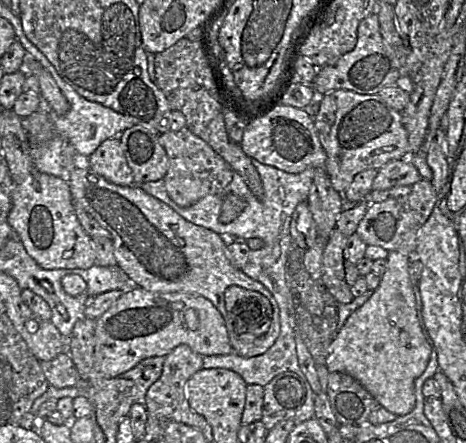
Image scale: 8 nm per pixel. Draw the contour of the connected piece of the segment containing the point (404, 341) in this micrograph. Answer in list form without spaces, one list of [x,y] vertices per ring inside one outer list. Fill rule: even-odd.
[[[389,252],[387,267],[378,288],[361,307],[355,310],[338,330],[330,345],[326,367],[329,372],[342,372],[357,380],[386,410],[397,415],[409,414],[415,407],[415,380],[426,370],[431,348],[425,339],[417,316],[416,299],[409,276],[410,257]]]

